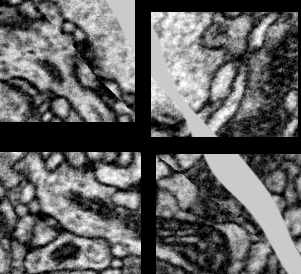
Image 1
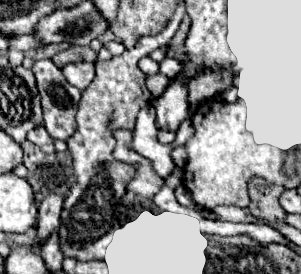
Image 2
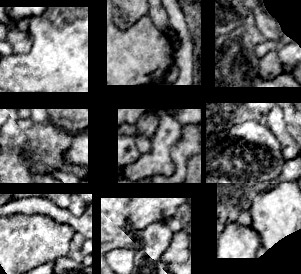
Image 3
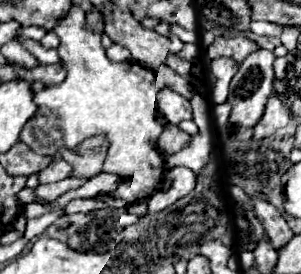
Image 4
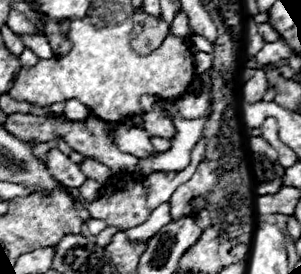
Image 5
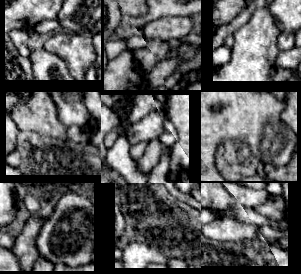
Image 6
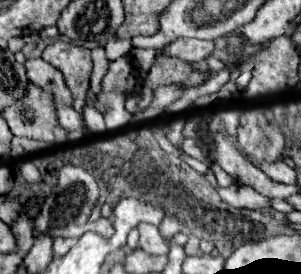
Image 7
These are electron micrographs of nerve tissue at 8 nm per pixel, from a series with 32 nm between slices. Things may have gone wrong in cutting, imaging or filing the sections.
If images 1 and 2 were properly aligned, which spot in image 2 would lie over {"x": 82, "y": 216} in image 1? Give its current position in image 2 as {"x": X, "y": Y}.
{"x": 100, "y": 104}

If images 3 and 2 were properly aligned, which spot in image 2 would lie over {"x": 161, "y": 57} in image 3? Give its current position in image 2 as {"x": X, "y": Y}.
{"x": 202, "y": 196}

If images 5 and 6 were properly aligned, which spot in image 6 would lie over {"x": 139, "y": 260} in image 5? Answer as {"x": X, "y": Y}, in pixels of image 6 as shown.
{"x": 65, "y": 58}

